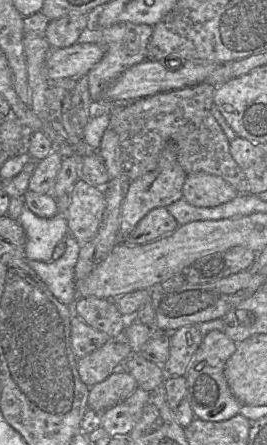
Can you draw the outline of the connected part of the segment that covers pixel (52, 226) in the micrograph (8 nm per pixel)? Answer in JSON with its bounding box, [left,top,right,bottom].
[18,204,69,261]

